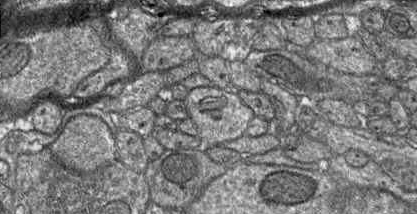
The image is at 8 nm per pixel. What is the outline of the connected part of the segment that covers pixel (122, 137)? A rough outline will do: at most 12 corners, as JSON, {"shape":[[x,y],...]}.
{"shape":[[126,129],[115,135],[117,160],[144,173],[149,159],[143,137]]}

